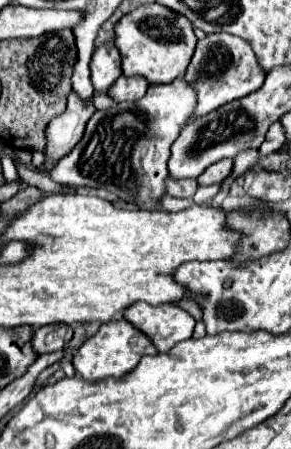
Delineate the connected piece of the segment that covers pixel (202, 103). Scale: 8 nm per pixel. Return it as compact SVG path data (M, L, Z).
M213 33L197 41L197 49L191 59L191 65L185 71L185 79L195 87L199 95L199 103L193 113L193 119L195 119L229 101L235 101L239 97L245 97L257 91L263 85L265 71L259 67L259 61L255 59L255 51L251 51L251 43L247 43L237 35Z

